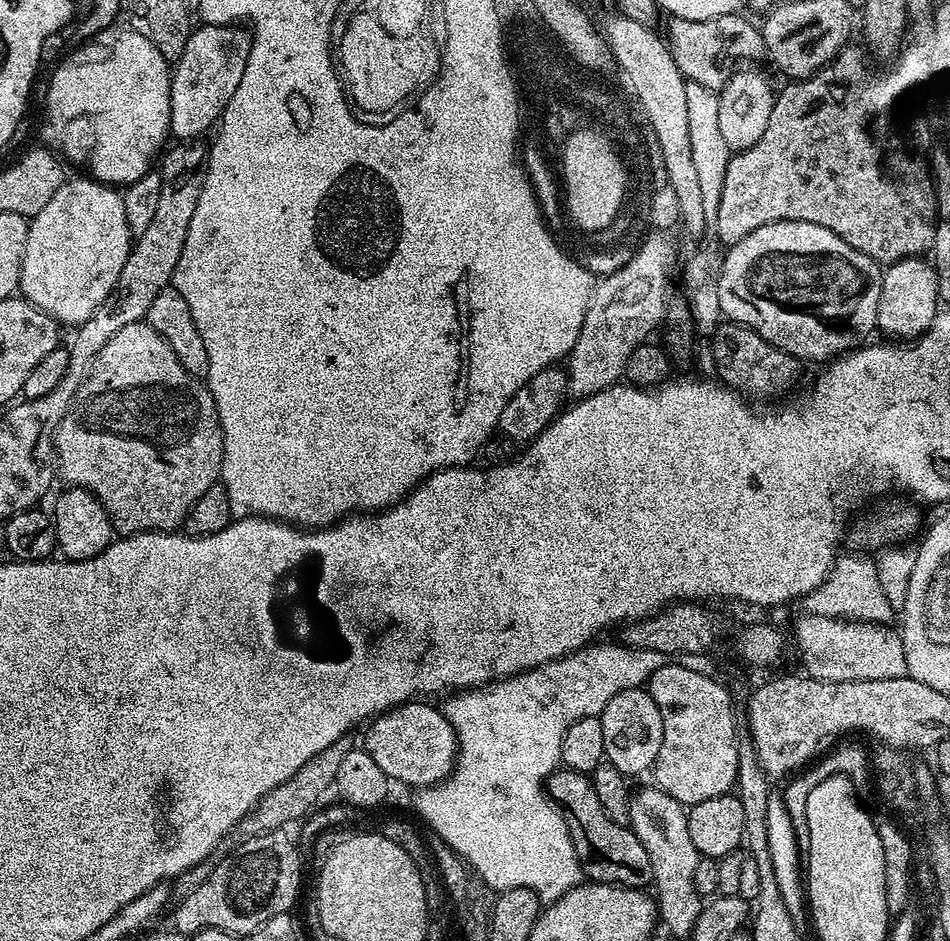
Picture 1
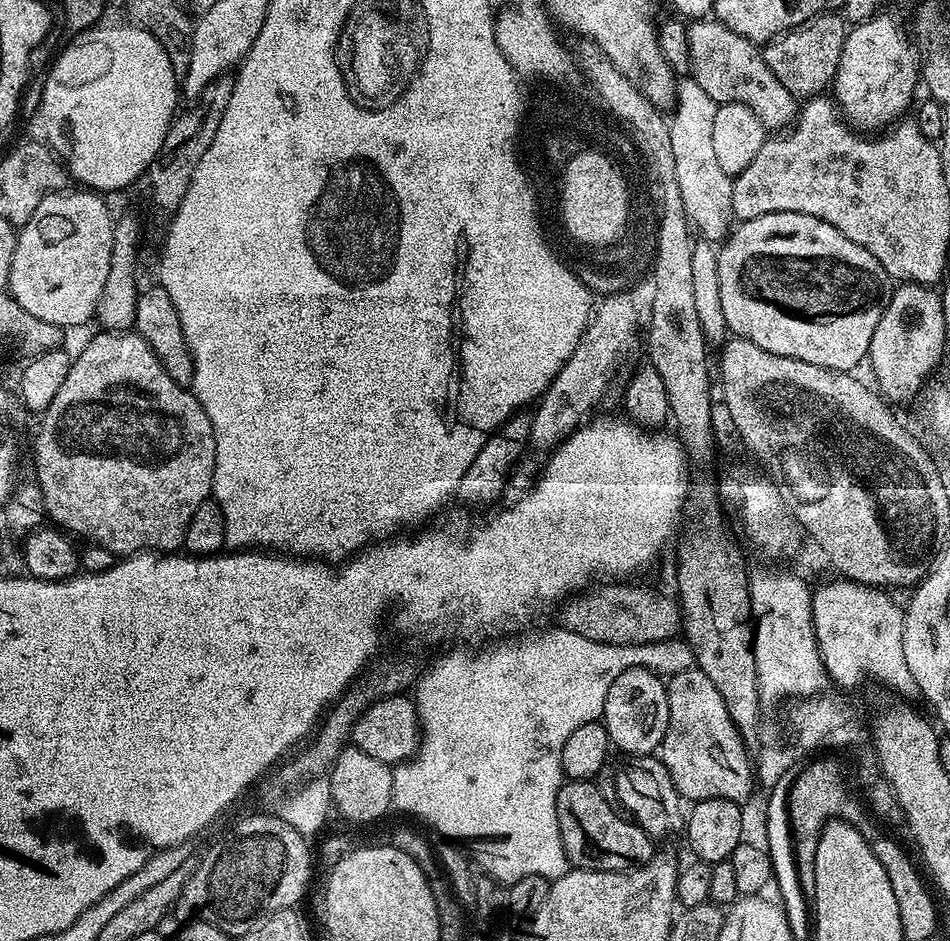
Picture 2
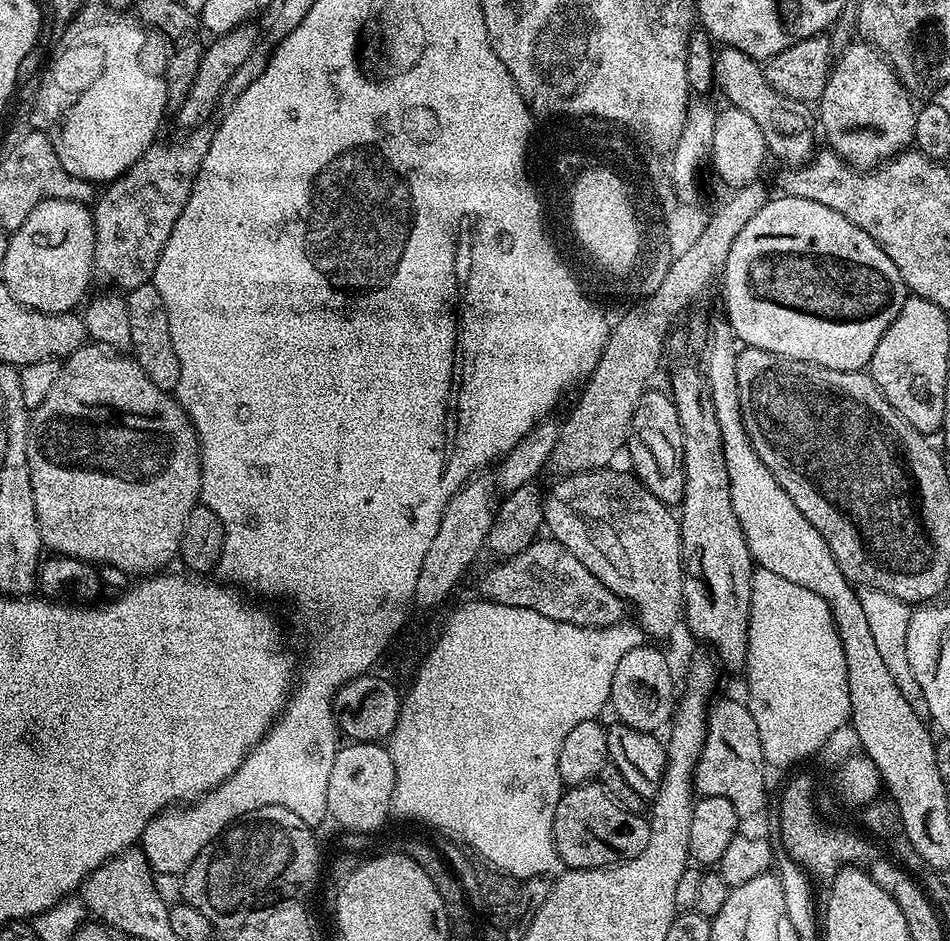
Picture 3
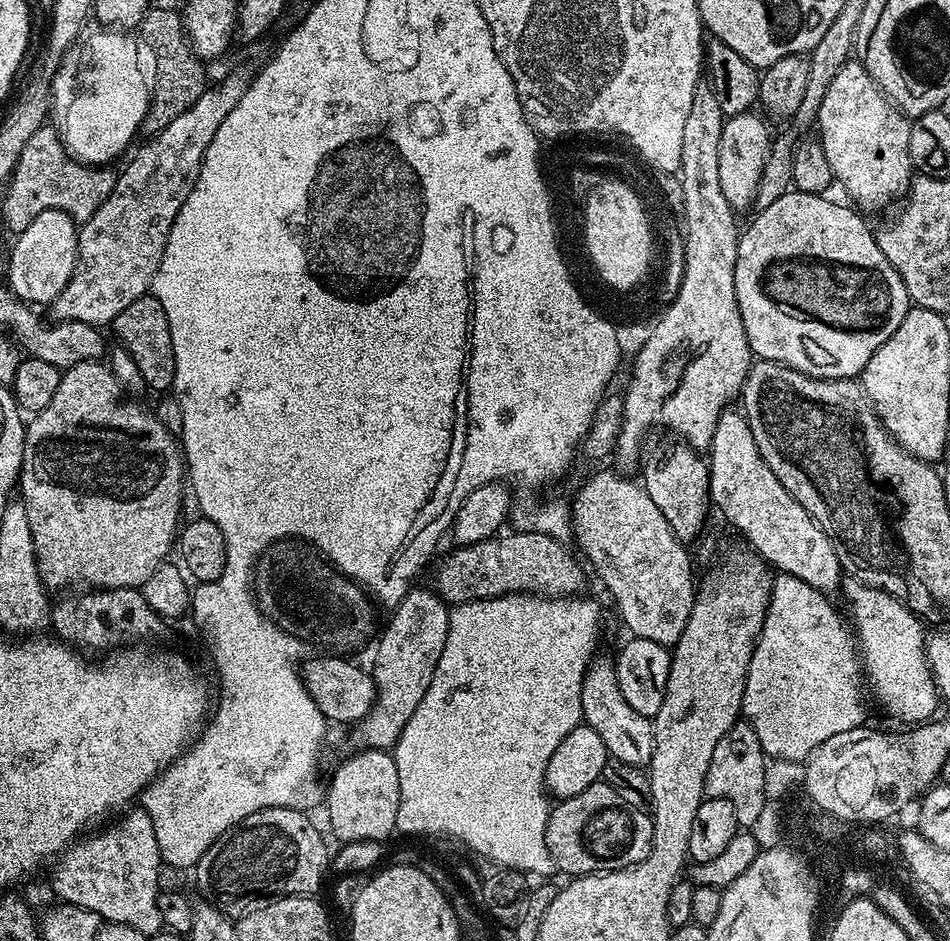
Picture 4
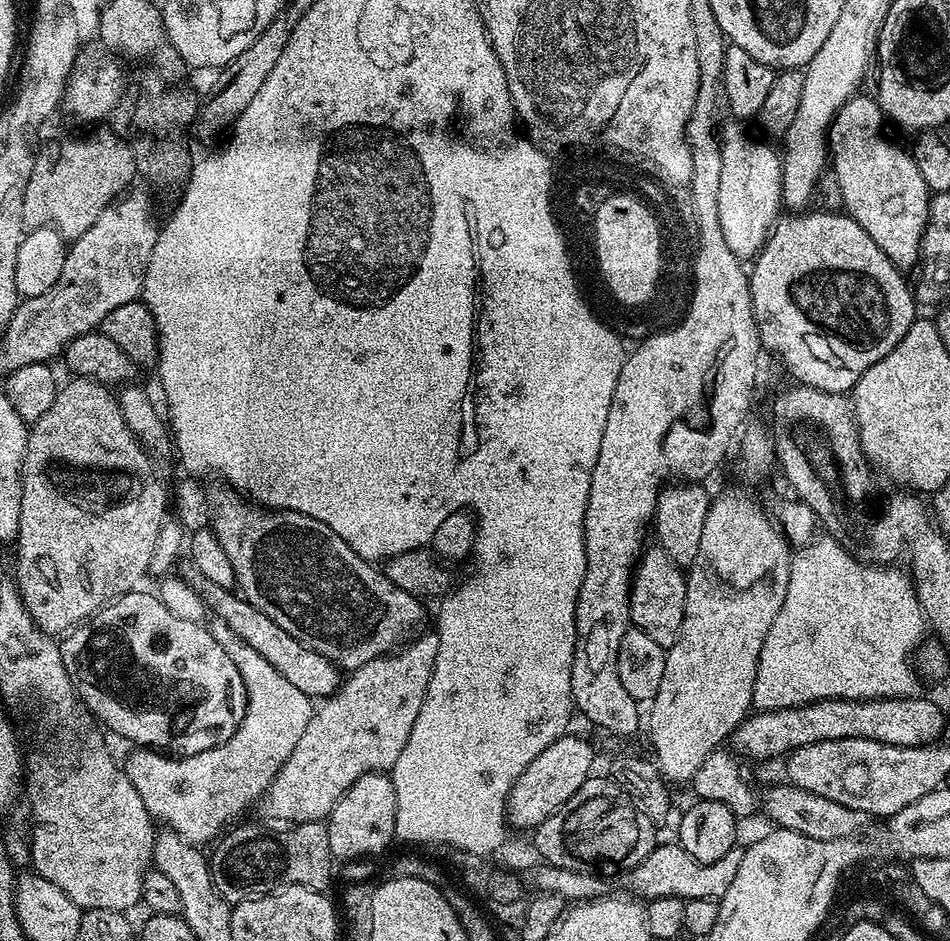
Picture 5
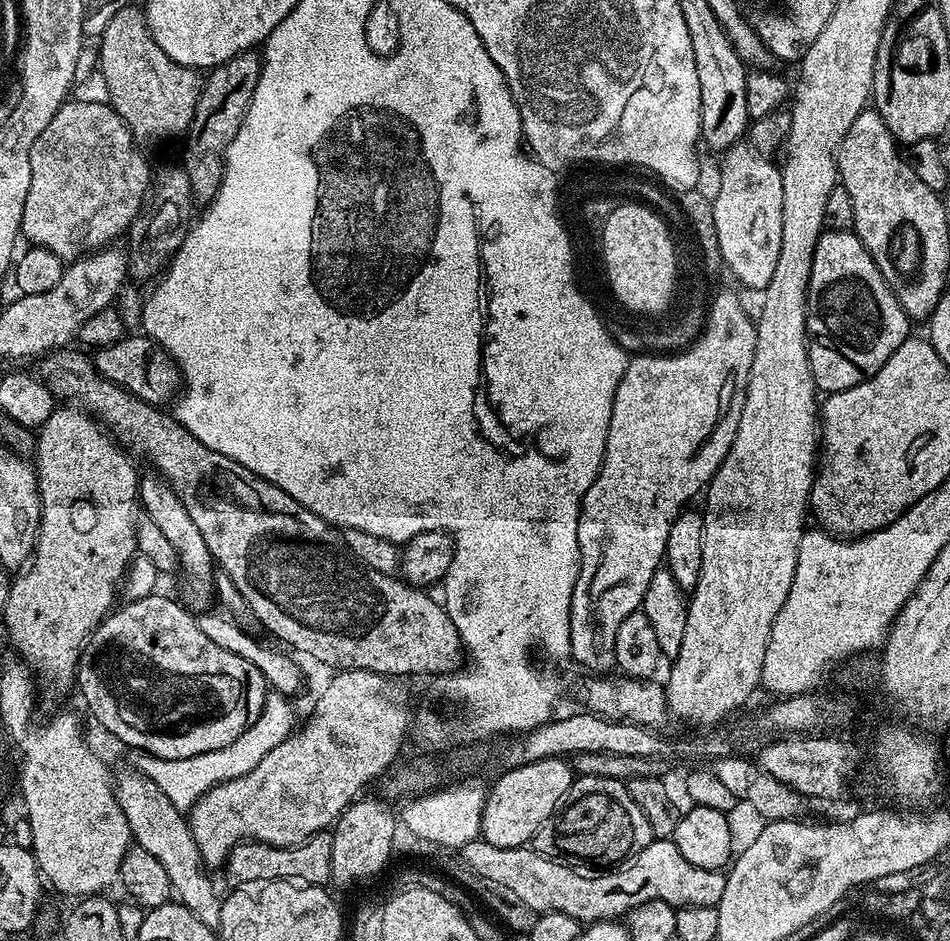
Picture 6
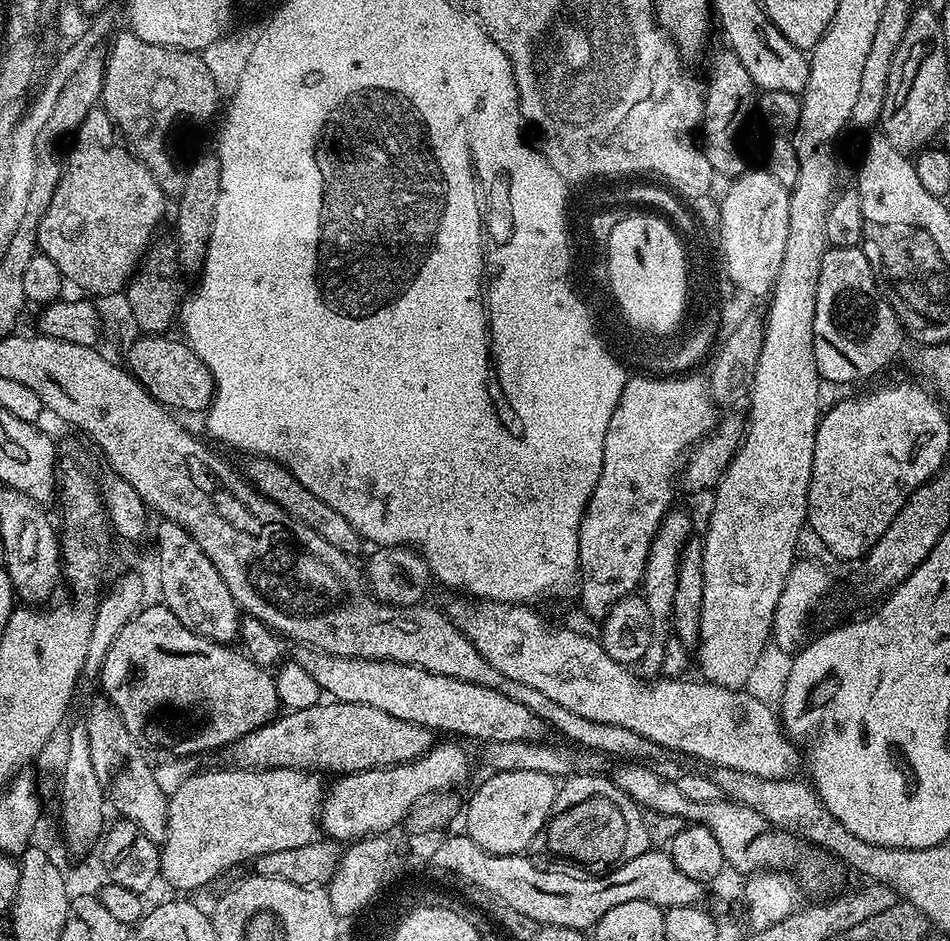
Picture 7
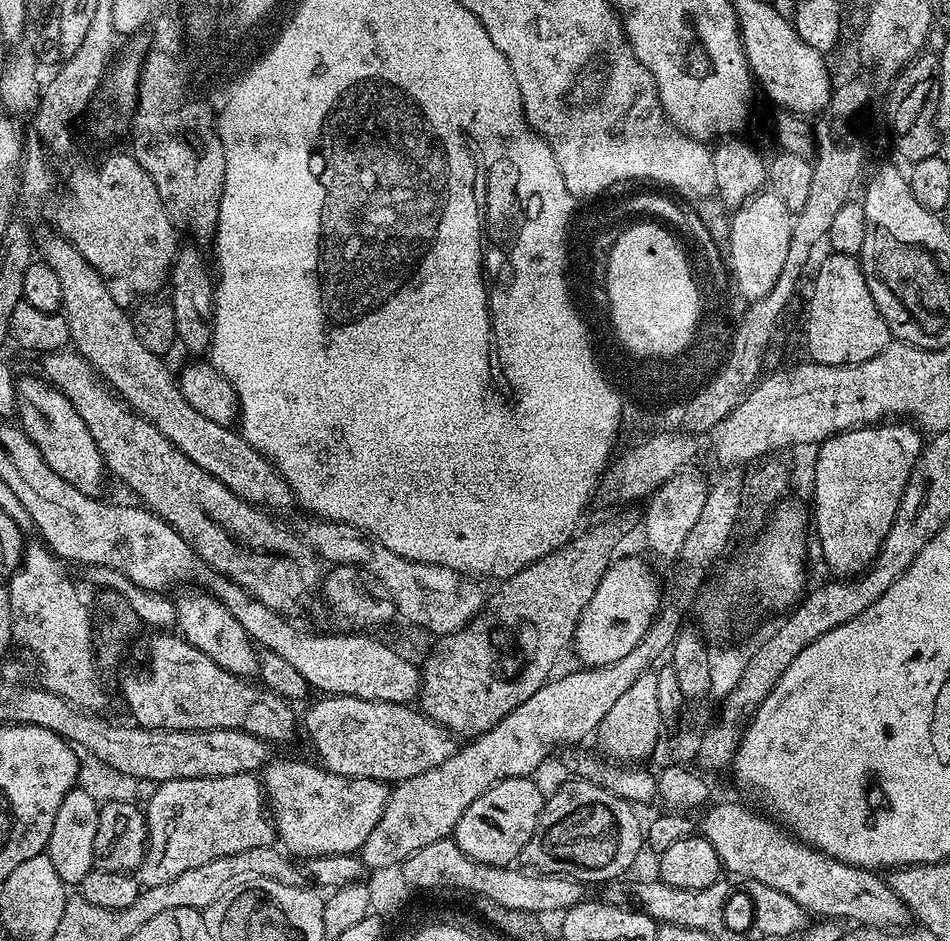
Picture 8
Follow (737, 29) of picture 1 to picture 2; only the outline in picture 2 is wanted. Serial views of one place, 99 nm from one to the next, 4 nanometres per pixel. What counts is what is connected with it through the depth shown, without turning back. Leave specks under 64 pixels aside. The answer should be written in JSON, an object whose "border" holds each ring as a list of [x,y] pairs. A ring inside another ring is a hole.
{"border":[[[696,18],[688,24],[688,67],[690,69],[691,79],[696,80],[698,86],[702,86],[702,90],[706,90],[706,94],[710,94],[710,98],[716,103],[716,105],[746,104],[754,110],[754,114],[764,123],[765,129],[768,130],[784,130],[795,121],[796,113],[798,111],[797,97],[793,96],[790,90],[786,90],[786,86],[782,86],[782,82],[778,82],[778,78],[774,78],[774,70],[770,70],[770,66],[766,66],[763,51],[761,51],[757,45],[753,44],[751,40],[747,40],[742,34],[738,34],[732,30],[730,26],[726,26],[720,20],[715,18]]]}

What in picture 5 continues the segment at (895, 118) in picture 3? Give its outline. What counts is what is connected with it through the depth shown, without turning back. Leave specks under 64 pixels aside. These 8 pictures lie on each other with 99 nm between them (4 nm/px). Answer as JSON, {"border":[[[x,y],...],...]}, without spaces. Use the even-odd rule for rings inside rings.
{"border":[[[857,94],[840,108],[828,132],[830,149],[830,172],[838,178],[838,186],[842,189],[843,211],[851,216],[880,249],[890,258],[890,262],[901,270],[915,269],[920,258],[920,243],[924,237],[924,227],[928,221],[928,205],[930,193],[926,182],[922,182],[922,173],[914,166],[911,155],[904,152],[888,137],[884,129],[886,117],[883,109],[875,99],[865,94]]]}

